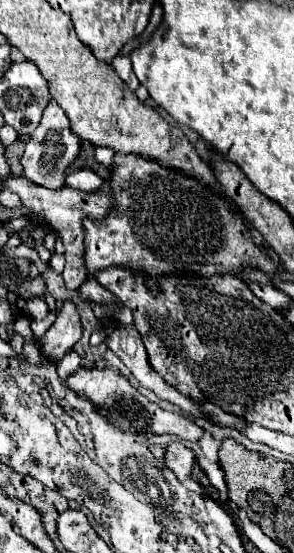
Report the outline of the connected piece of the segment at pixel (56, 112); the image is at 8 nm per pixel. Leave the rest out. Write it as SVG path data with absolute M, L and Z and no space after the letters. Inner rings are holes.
M50 100L38 128L34 130L32 138L26 142L26 150L22 156L22 166L24 166L24 176L40 186L46 188L62 188L64 186L64 172L66 168L74 162L80 150L80 138L70 130L70 122L62 108Z

